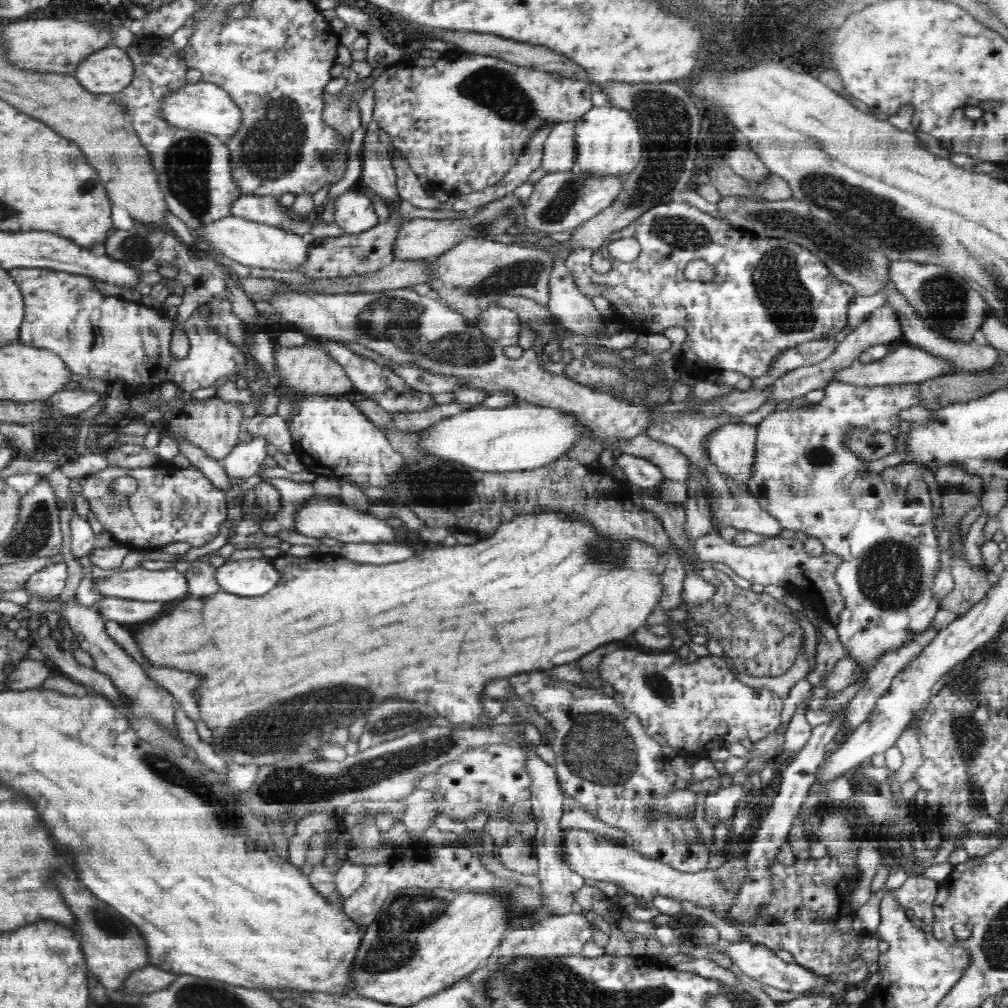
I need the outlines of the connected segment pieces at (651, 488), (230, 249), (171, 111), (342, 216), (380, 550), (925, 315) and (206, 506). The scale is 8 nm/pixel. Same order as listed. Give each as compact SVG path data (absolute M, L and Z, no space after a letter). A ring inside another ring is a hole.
M621 454L614 457L618 468L624 470L628 482L632 482L642 488L646 488L651 496L657 496L657 488L665 480L661 468L652 464L648 459L638 458L630 454Z
M230 215L217 219L216 222L201 223L200 227L204 227L206 236L200 241L208 241L212 249L247 267L294 272L298 271L308 258L309 244L304 242L301 236L266 223Z
M202 80L165 95L164 99L161 100L158 112L160 112L160 117L164 117L164 121L168 125L178 129L210 133L216 135L218 139L225 143L228 142L228 138L232 134L236 134L236 130L240 128L240 118L242 118L240 107L230 99L228 93L225 93L216 84L203 82Z
M351 189L334 200L334 222L348 235L363 233L379 223L372 199Z
M342 543L340 555L344 559L364 564L392 564L412 558L412 547L395 543Z
M903 260L892 261L889 267L890 283L894 285L907 302L920 314L926 325L941 336L954 342L972 342L976 331L991 312L986 300L952 270L934 264Z
M110 465L97 473L84 476L81 481L81 496L86 498L90 509L95 514L103 530L108 531L115 541L129 550L154 551L160 550L171 542L188 542L190 546L198 548L208 544L220 534L222 522L226 522L226 498L216 490L204 473L191 465L188 468L164 470L164 468L140 467L120 468ZM119 476L133 476L138 481L137 491L131 497L118 496L109 490L110 483Z

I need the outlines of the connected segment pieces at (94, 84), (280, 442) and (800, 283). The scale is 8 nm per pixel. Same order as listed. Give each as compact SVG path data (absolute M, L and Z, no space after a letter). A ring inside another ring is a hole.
M111 46L88 55L75 68L75 78L94 94L113 95L124 90L135 74L125 49Z
M254 416L245 418L242 429L252 436L262 436L274 444L278 453L290 454L293 450L293 439L287 423L280 416Z
M679 199L653 206L640 218L606 238L606 242L596 250L612 264L612 269L606 274L597 274L591 268L590 259L594 251L589 248L572 250L564 263L580 293L588 299L601 296L609 300L611 310L622 316L622 323L628 328L638 331L642 326L646 333L664 335L670 326L682 326L688 337L682 345L680 359L690 376L700 380L713 371L734 370L750 379L760 378L768 372L772 358L780 352L813 339L832 338L845 328L850 302L857 295L852 286L832 277L820 259L798 243L739 231L730 223L726 224L722 219ZM618 238L635 238L641 246L640 256L632 262L616 260L609 253L608 244ZM692 260L704 260L714 267L714 280L687 280L686 266Z

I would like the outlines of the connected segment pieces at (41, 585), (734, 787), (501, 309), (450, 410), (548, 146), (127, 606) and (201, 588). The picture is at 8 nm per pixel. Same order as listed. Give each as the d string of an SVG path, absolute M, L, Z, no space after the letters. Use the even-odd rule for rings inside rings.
M64 561L59 563L50 563L38 572L30 575L25 588L30 588L34 594L40 596L56 596L58 597L68 578L68 566Z
M731 784L720 789L715 794L707 795L704 809L708 825L714 828L714 826L718 826L718 824L722 824L726 820L733 819L739 806L739 801L748 796L745 786L740 784Z
M489 304L488 310L484 310L473 323L502 348L518 345L522 327L520 317L507 307Z
M456 402L444 405L436 405L426 408L422 412L414 414L394 414L392 421L397 430L403 432L417 432L432 425L432 422L439 422L440 418L448 418L448 414L459 414L460 410L470 410L472 406L460 407Z
M576 121L555 124L546 137L541 167L547 173L568 172L576 165Z
M108 596L98 600L95 610L106 620L112 620L124 625L130 622L148 622L156 618L156 614L164 614L165 602L130 600Z
M209 558L195 561L178 561L176 570L188 581L188 590L196 596L212 596L221 590L216 580L216 567L210 564Z

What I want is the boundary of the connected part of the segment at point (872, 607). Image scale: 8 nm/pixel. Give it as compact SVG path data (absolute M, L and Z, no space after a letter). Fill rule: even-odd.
M830 381L824 389L825 397L819 404L807 403L801 408L774 411L755 426L758 454L747 490L766 512L780 521L783 528L820 538L824 552L832 552L844 559L834 576L845 602L835 627L840 642L856 661L854 684L866 680L866 669L875 658L902 646L933 622L941 608L932 594L941 554L933 522L932 498L918 466L912 465L907 472L904 468L908 466L897 464L879 474L868 474L867 461L848 450L844 443L844 436L850 428L895 432L900 412L921 404L916 384L878 388L853 387Z

